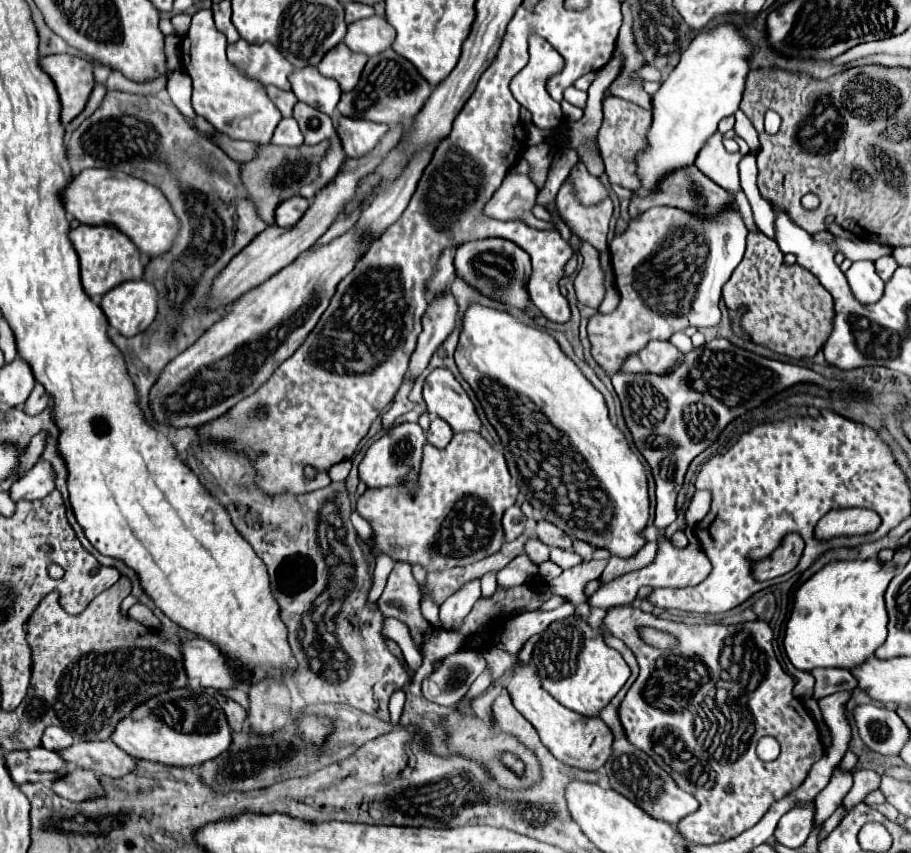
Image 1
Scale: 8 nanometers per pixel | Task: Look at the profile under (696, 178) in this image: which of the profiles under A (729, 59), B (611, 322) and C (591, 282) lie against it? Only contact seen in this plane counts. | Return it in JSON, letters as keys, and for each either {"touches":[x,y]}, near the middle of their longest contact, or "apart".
{"A":{"touches":[671,172]},"B":{"touches":[692,211]},"C":"apart"}

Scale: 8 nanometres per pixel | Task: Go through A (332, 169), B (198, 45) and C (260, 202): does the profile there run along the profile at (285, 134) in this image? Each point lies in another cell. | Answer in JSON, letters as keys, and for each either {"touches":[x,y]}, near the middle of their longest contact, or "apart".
{"A":"apart","B":{"touches":[274,130]},"C":{"touches":[286,146]}}

